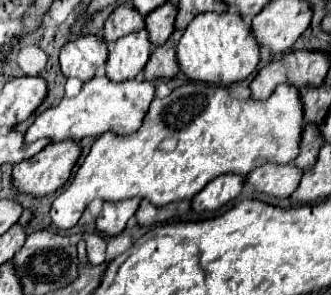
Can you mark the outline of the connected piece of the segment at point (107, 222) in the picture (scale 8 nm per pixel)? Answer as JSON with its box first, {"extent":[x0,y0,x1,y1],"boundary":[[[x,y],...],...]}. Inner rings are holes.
{"extent":[97,199,141,235],"boundary":[[[125,199],[125,203],[103,203],[103,211],[97,217],[97,231],[107,235],[119,235],[129,217],[135,215],[141,199]]]}

